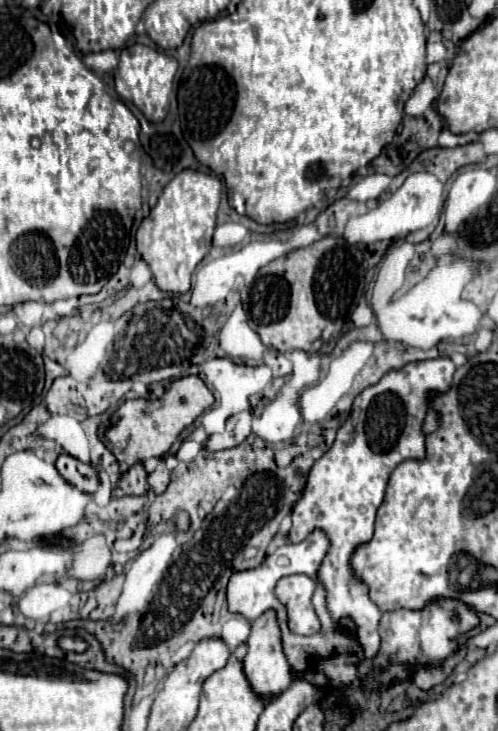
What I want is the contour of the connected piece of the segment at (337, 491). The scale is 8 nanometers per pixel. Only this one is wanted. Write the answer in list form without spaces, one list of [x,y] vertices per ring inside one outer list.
[[[449,357],[417,361],[417,363],[405,365],[403,369],[389,371],[379,383],[375,383],[375,385],[367,387],[363,393],[359,393],[353,401],[349,419],[337,431],[337,437],[335,437],[331,449],[321,459],[315,461],[315,465],[307,477],[305,491],[303,491],[301,499],[297,501],[297,505],[293,507],[293,527],[289,531],[291,541],[303,541],[303,537],[307,537],[315,529],[321,529],[329,537],[331,545],[329,545],[329,551],[319,567],[317,581],[321,581],[327,591],[327,609],[329,609],[331,617],[335,621],[339,621],[341,617],[349,615],[357,623],[357,639],[359,639],[359,643],[363,647],[363,655],[367,659],[375,657],[375,653],[379,651],[377,625],[379,625],[383,611],[369,599],[367,585],[353,575],[349,559],[351,559],[351,553],[355,551],[355,547],[359,547],[361,543],[367,543],[373,537],[373,521],[375,521],[375,513],[377,513],[375,507],[379,507],[385,497],[385,487],[387,487],[391,471],[401,461],[425,457],[425,433],[421,431],[421,425],[423,425],[425,413],[429,409],[431,395],[449,391],[453,373],[455,373],[455,365]]]

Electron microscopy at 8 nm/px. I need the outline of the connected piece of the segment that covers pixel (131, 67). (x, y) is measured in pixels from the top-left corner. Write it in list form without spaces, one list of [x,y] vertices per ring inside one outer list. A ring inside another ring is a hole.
[[[135,43],[121,51],[117,77],[115,77],[117,79],[115,89],[117,89],[119,97],[123,97],[125,101],[131,101],[137,109],[143,111],[143,115],[149,121],[157,123],[157,121],[163,121],[167,115],[169,93],[171,93],[175,71],[177,71],[177,59],[173,59],[161,51],[155,51],[151,47],[145,47],[141,43]]]

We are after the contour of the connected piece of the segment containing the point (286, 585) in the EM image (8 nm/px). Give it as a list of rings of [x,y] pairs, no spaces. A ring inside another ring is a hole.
[[[291,575],[291,577],[283,577],[283,579],[277,583],[275,593],[277,593],[277,597],[281,599],[281,603],[285,603],[285,607],[287,607],[289,629],[291,629],[293,633],[313,635],[320,630],[320,622],[311,603],[313,591],[315,591],[315,577],[309,577],[309,575]]]

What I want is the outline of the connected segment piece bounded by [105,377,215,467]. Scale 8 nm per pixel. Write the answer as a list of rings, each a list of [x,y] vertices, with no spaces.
[[[181,377],[173,381],[171,389],[167,389],[161,399],[125,401],[117,411],[119,421],[115,421],[115,425],[105,431],[105,441],[111,443],[107,447],[111,451],[119,449],[123,455],[123,463],[127,463],[129,467],[139,461],[147,461],[149,457],[163,457],[177,441],[181,431],[187,429],[213,403],[215,403],[213,393],[199,377]]]

